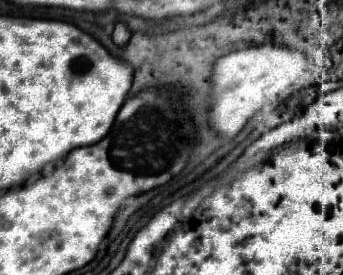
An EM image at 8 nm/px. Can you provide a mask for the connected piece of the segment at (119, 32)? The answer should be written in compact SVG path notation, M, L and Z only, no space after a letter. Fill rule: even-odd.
M118 22L116 24L116 28L114 28L114 34L112 34L112 40L114 40L114 44L116 46L126 46L128 44L128 40L130 40L130 30L126 28L126 24L124 22Z

